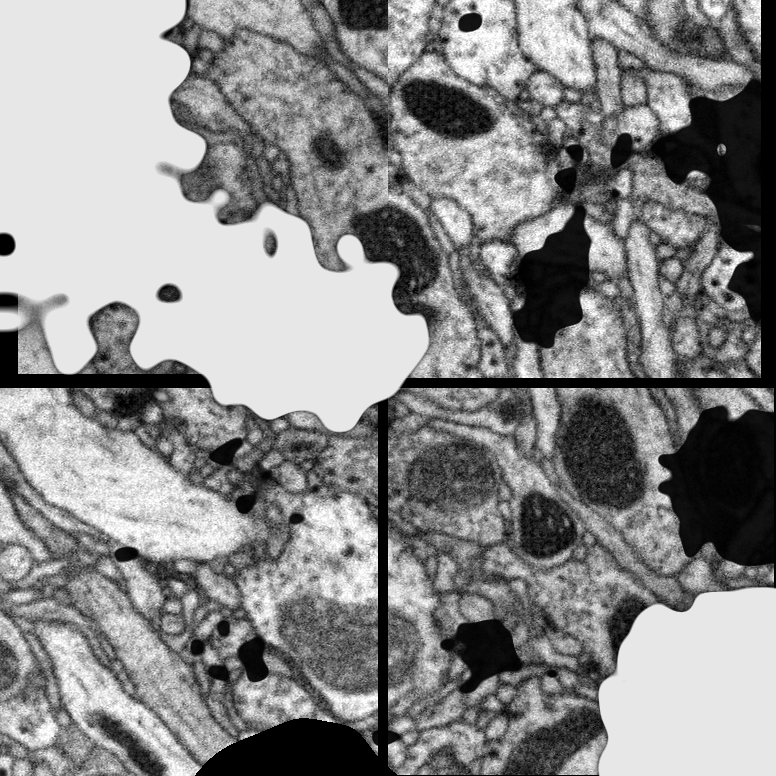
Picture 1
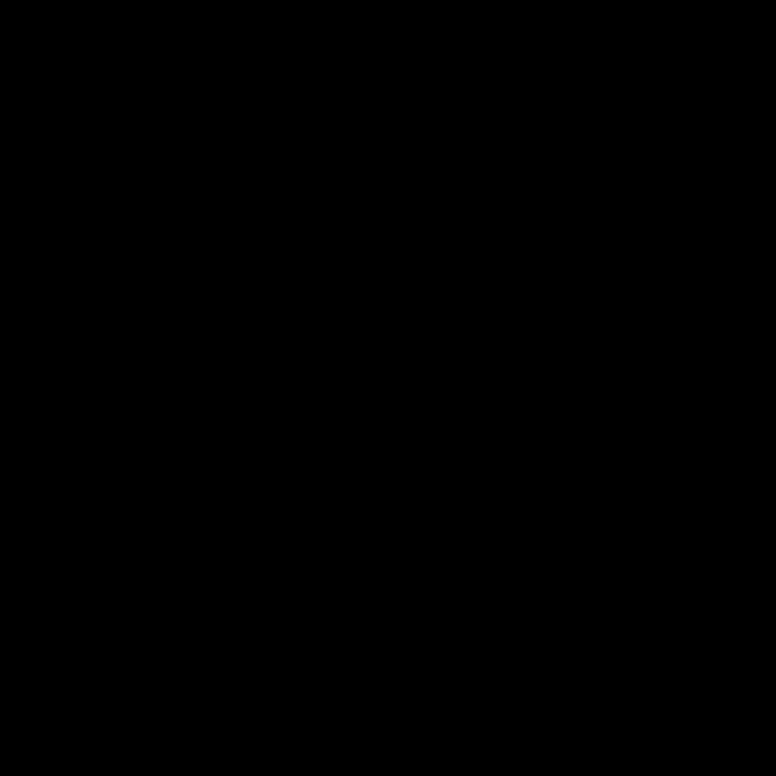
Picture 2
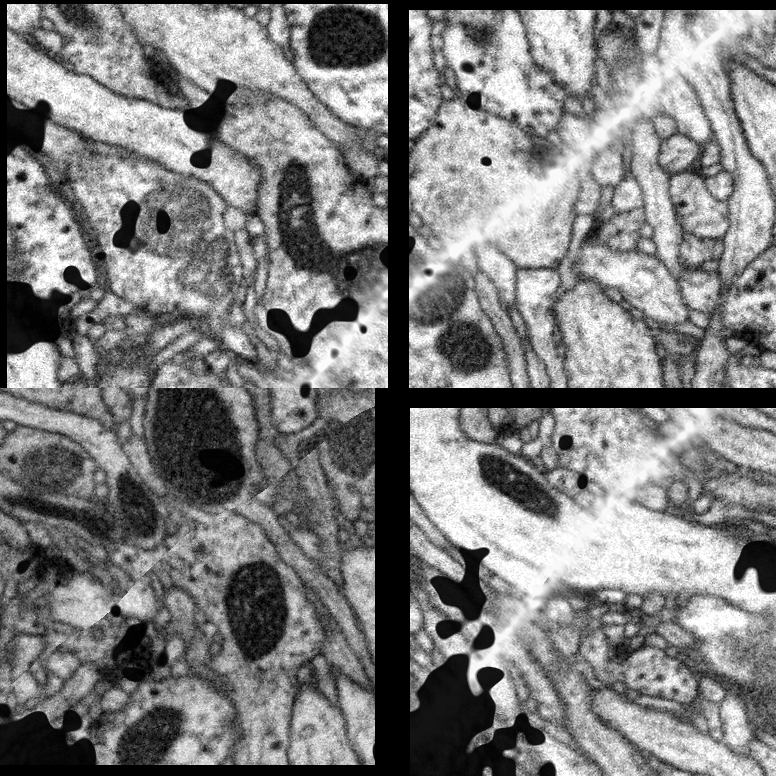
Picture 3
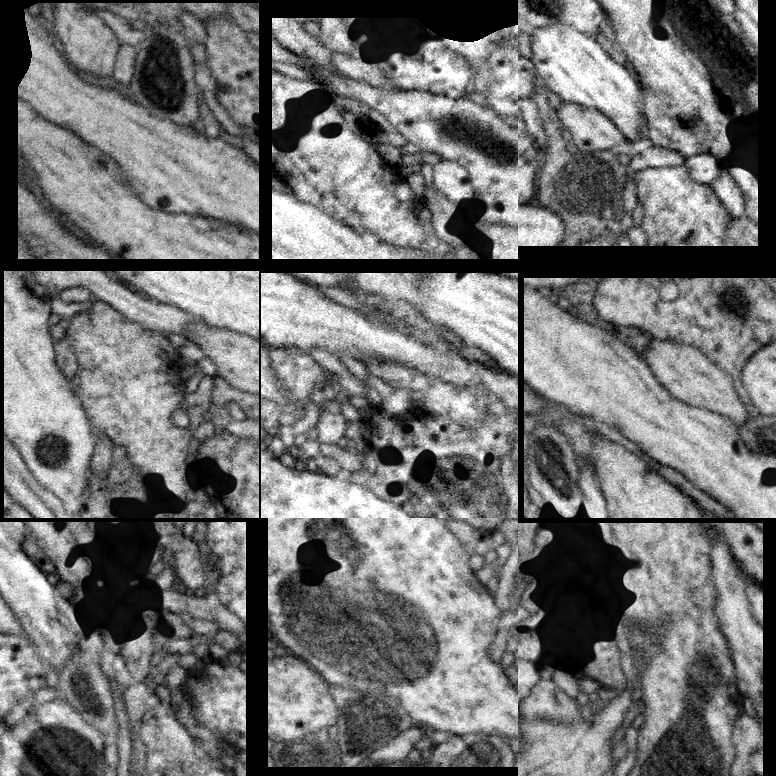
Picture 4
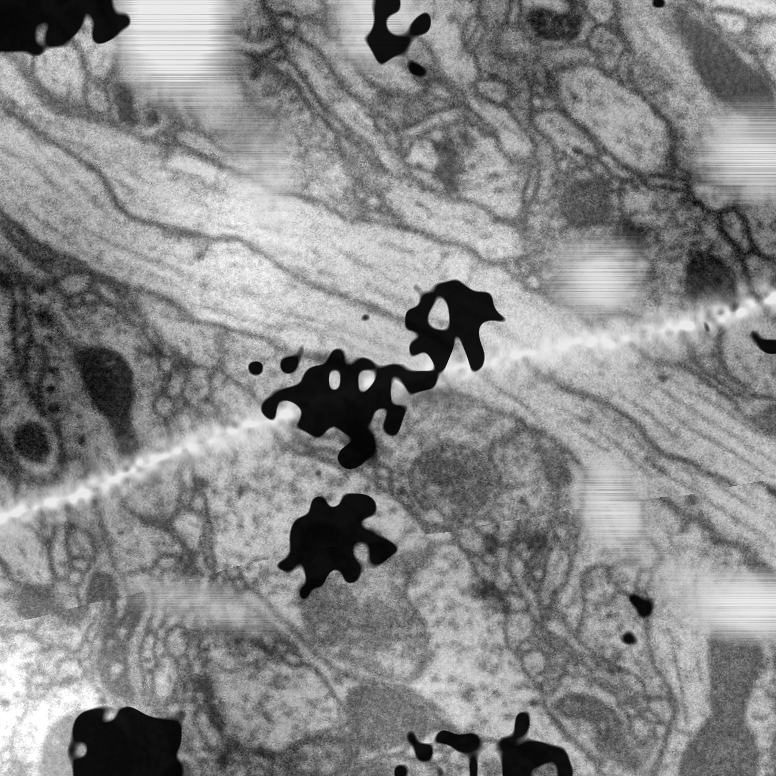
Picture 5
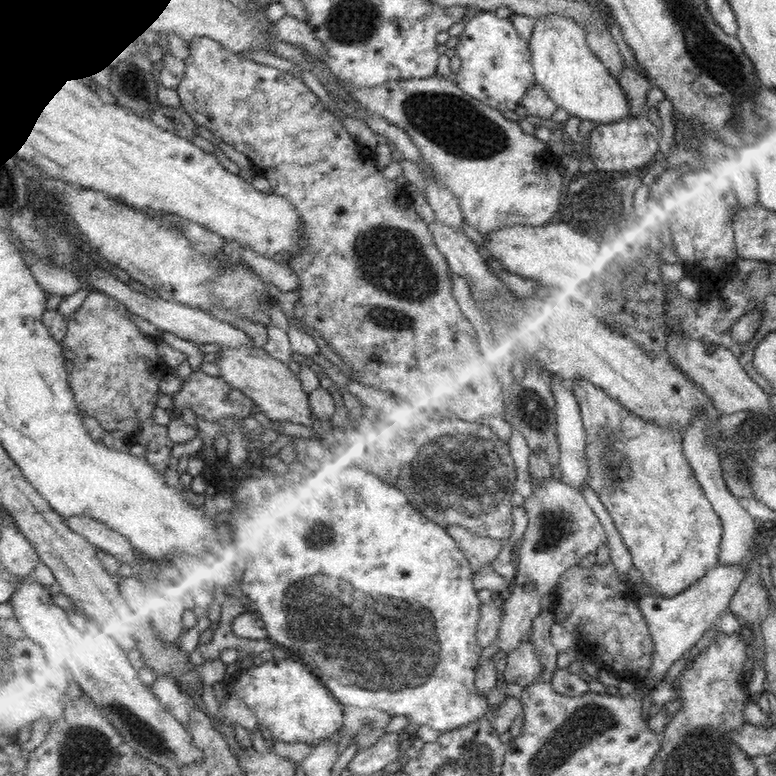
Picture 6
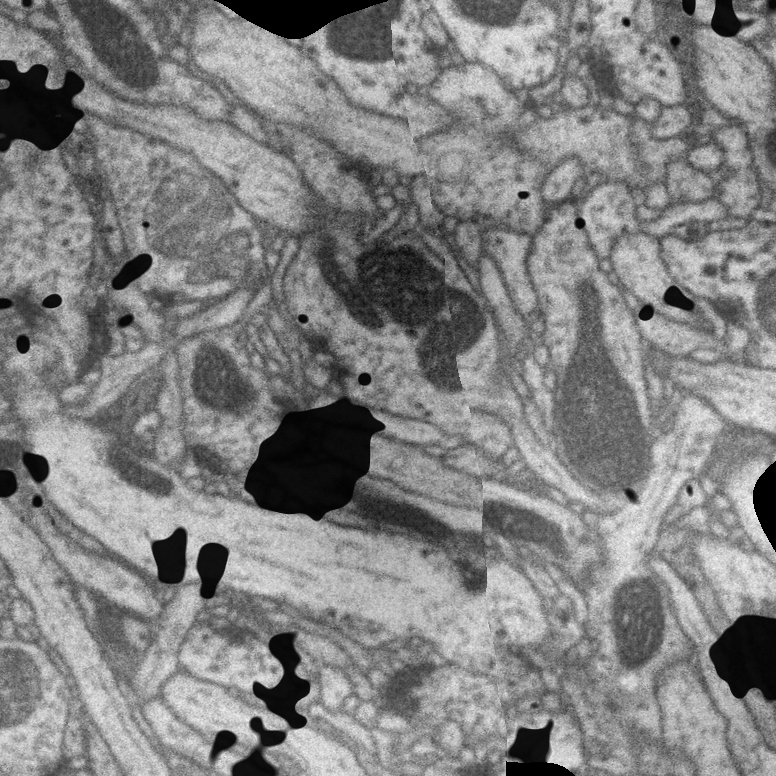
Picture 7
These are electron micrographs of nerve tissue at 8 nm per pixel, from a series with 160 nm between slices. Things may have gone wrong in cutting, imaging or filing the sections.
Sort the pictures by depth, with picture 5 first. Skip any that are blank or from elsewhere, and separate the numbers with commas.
5, 4, 6, 1, 3, 7

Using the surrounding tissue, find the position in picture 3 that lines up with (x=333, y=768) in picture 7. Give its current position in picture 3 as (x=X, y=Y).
(x=733, y=774)

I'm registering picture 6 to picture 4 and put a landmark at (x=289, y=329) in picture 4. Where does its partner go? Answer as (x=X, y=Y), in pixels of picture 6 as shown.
(x=279, y=321)

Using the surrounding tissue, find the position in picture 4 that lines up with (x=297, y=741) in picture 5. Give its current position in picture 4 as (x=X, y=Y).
(x=286, y=737)

